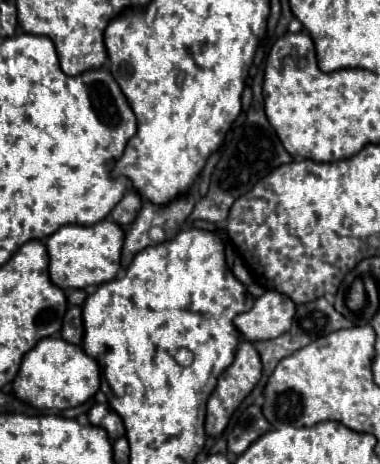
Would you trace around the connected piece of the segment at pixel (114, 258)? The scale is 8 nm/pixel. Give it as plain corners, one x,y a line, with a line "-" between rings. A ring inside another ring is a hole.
101,220
93,226
75,226
67,224
53,232
45,244
49,250
49,274
51,280
61,290
99,286
103,282
113,280
121,270
121,248
123,248
125,232
113,220

